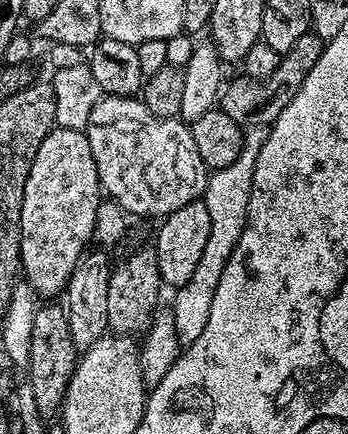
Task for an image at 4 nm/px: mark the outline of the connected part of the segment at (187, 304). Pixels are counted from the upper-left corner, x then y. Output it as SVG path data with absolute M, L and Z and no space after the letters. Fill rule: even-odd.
M252 127L247 130L240 154L229 165L221 169L211 170L208 182L202 194L206 203L206 211L210 211L210 239L206 239L206 248L202 251L202 259L198 259L198 268L184 285L175 290L176 297L171 298L174 309L175 330L181 346L188 346L202 335L206 328L206 319L210 319L210 306L214 304L214 291L218 291L218 279L222 279L222 271L226 271L226 263L238 243L248 221L248 204L254 183L254 167L258 159L260 143L266 136L265 130Z

